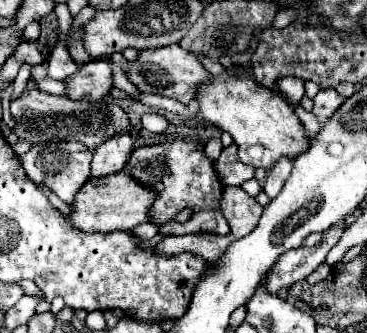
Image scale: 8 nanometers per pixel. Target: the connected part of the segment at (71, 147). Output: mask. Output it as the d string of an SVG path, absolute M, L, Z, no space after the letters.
M50 142L50 144L36 144L26 154L20 156L20 162L26 170L26 176L36 182L48 186L60 200L72 202L74 194L82 188L82 184L90 178L90 160L92 152L78 142Z

